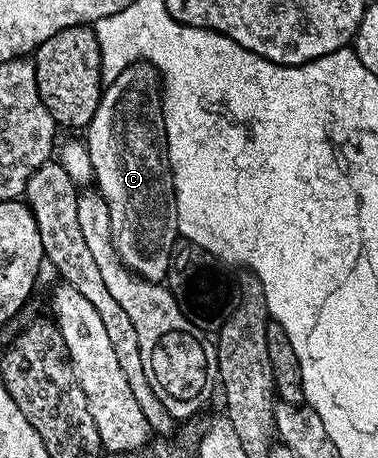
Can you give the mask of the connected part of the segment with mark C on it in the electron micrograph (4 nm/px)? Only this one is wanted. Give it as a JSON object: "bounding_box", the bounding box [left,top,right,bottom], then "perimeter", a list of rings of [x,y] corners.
{"bounding_box":[84,61,179,282],"perimeter":[[[149,61],[132,63],[124,67],[124,71],[120,71],[116,79],[103,88],[96,115],[84,130],[84,140],[92,159],[93,180],[98,181],[97,192],[106,200],[106,206],[112,215],[112,243],[118,252],[118,258],[126,268],[141,275],[145,281],[165,282],[166,272],[170,269],[170,255],[179,231],[174,176],[170,170],[166,128],[162,118],[162,90],[154,65]]]}

